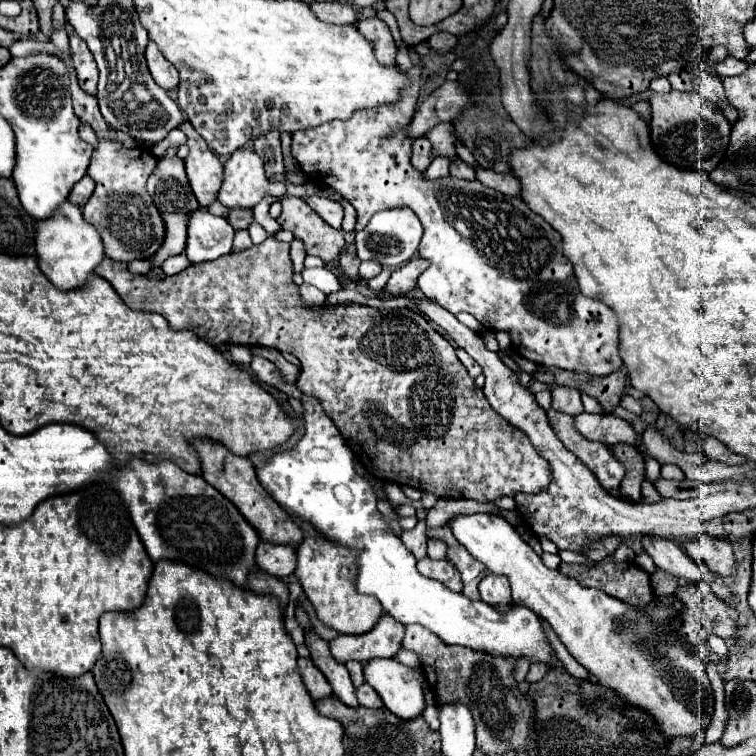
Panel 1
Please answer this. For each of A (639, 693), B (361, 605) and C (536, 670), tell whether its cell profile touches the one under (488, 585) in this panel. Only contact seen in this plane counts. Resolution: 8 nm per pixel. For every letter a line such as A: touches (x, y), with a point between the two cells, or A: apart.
A: touches (508, 581)
B: apart
C: apart

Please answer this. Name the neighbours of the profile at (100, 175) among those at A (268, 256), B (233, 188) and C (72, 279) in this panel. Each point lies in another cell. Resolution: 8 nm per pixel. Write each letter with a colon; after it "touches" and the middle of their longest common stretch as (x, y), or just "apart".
A: touches (117, 260)
B: apart
C: touches (97, 230)

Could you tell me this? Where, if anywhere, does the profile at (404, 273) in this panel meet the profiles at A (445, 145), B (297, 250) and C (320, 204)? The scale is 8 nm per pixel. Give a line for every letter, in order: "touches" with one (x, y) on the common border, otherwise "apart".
A: apart
B: apart
C: apart

